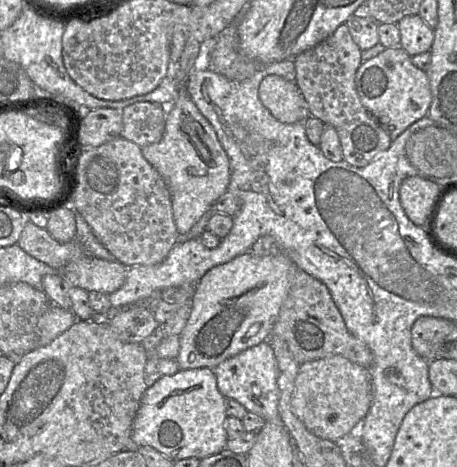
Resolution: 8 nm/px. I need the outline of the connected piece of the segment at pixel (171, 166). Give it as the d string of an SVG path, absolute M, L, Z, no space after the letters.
M187 37L180 59L169 61L166 77L173 77L178 88L177 97L167 105L165 131L162 139L141 147L144 158L164 180L172 204L174 223L179 235L186 234L205 211L228 190L229 159L216 133L200 113L185 90L187 78L201 50L201 43Z

